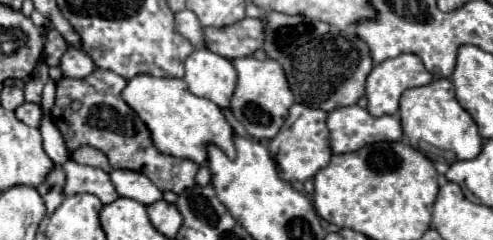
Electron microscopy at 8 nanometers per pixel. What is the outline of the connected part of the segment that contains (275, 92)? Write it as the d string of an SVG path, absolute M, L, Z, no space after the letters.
M243 57L243 59L235 59L233 65L237 69L239 81L231 97L231 107L229 107L231 113L247 129L251 137L273 139L279 133L281 125L285 123L285 117L289 115L289 107L295 103L281 63L273 59L259 61L255 57Z

